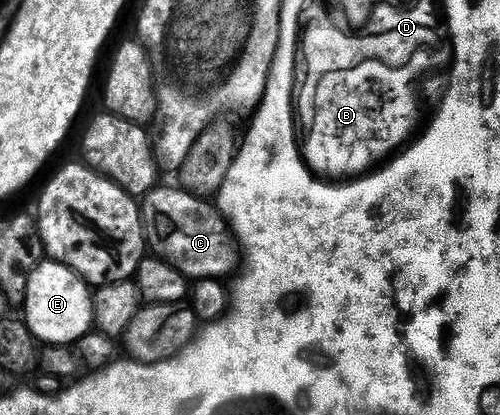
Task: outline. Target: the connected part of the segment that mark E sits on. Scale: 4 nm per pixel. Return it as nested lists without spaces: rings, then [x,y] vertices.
[[[44,259],[33,272],[27,284],[27,298],[21,306],[29,332],[43,345],[71,347],[87,335],[93,325],[91,315],[92,290],[69,267]]]

